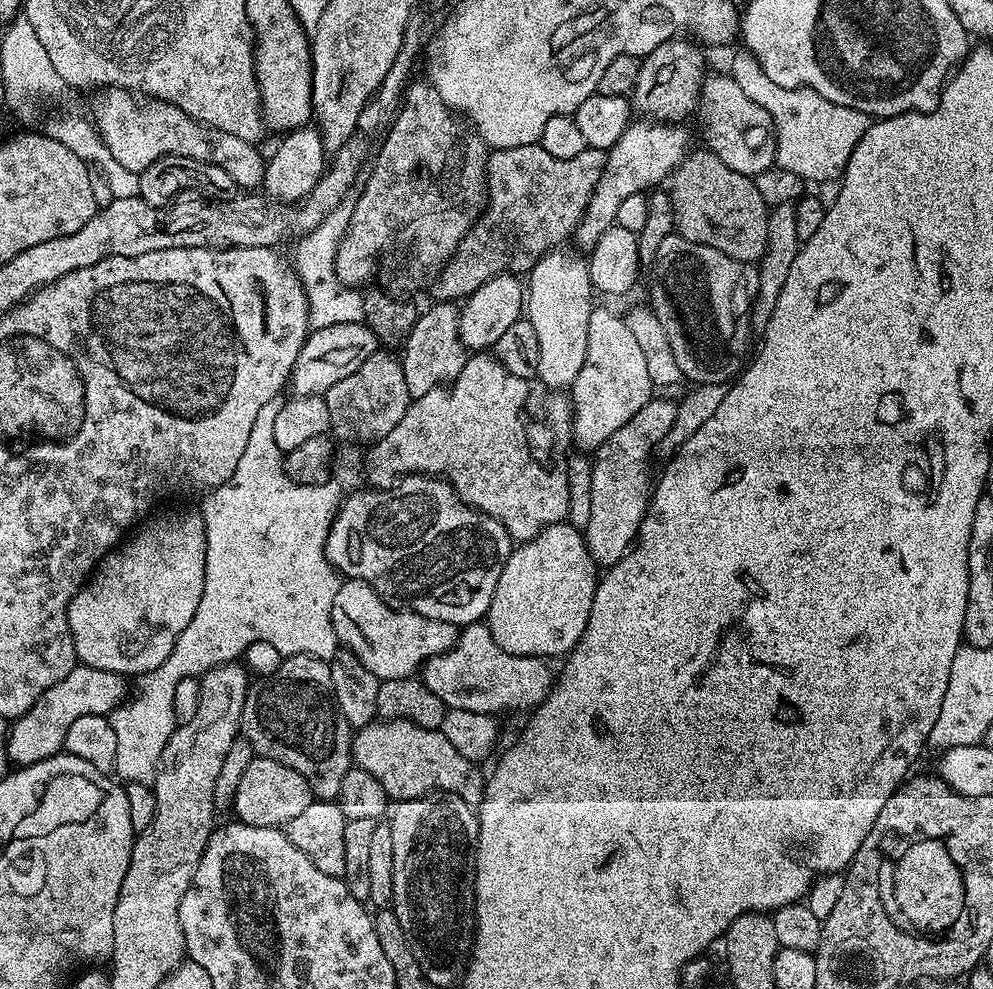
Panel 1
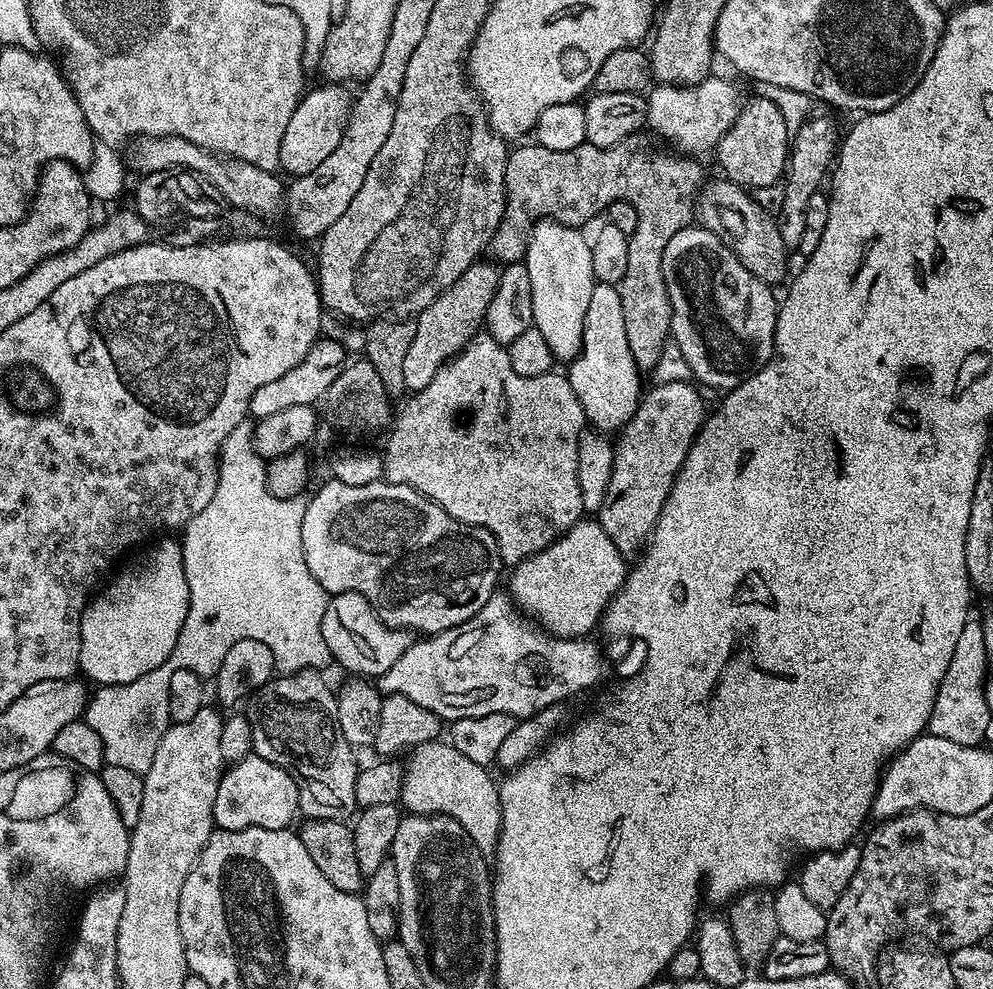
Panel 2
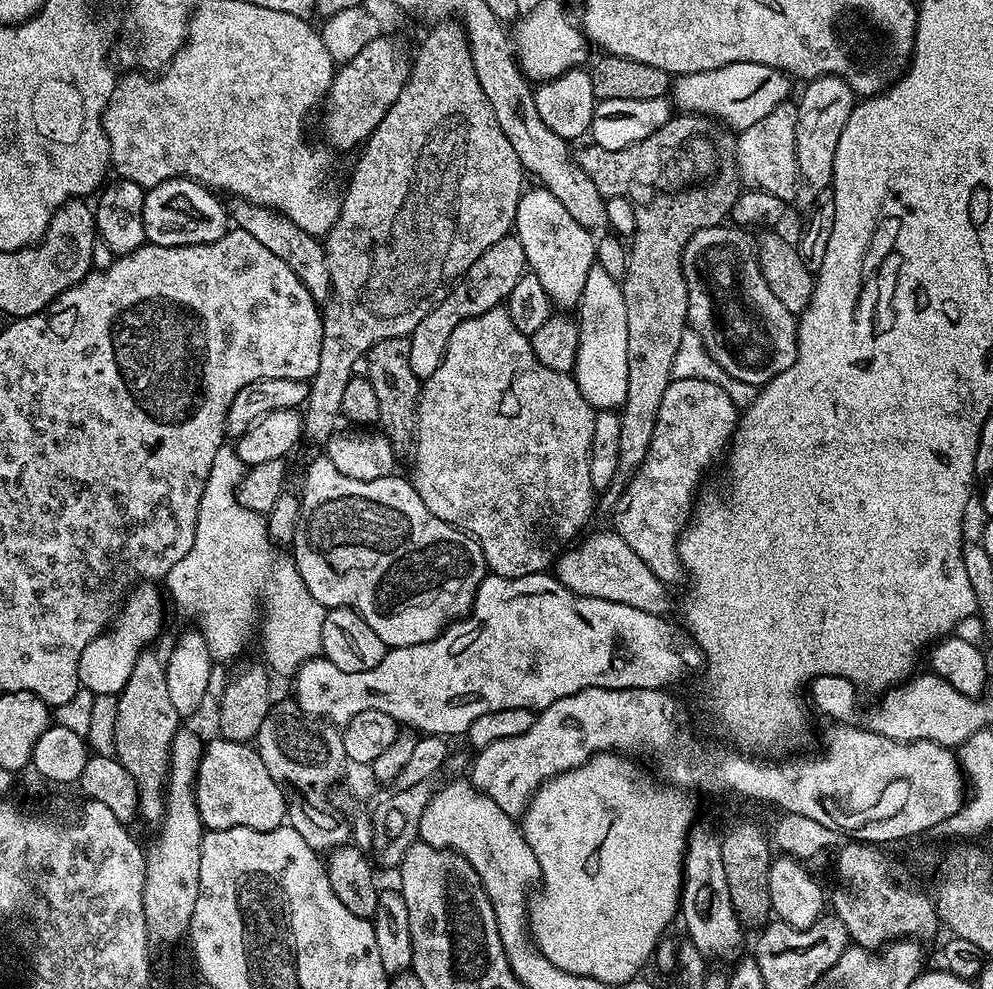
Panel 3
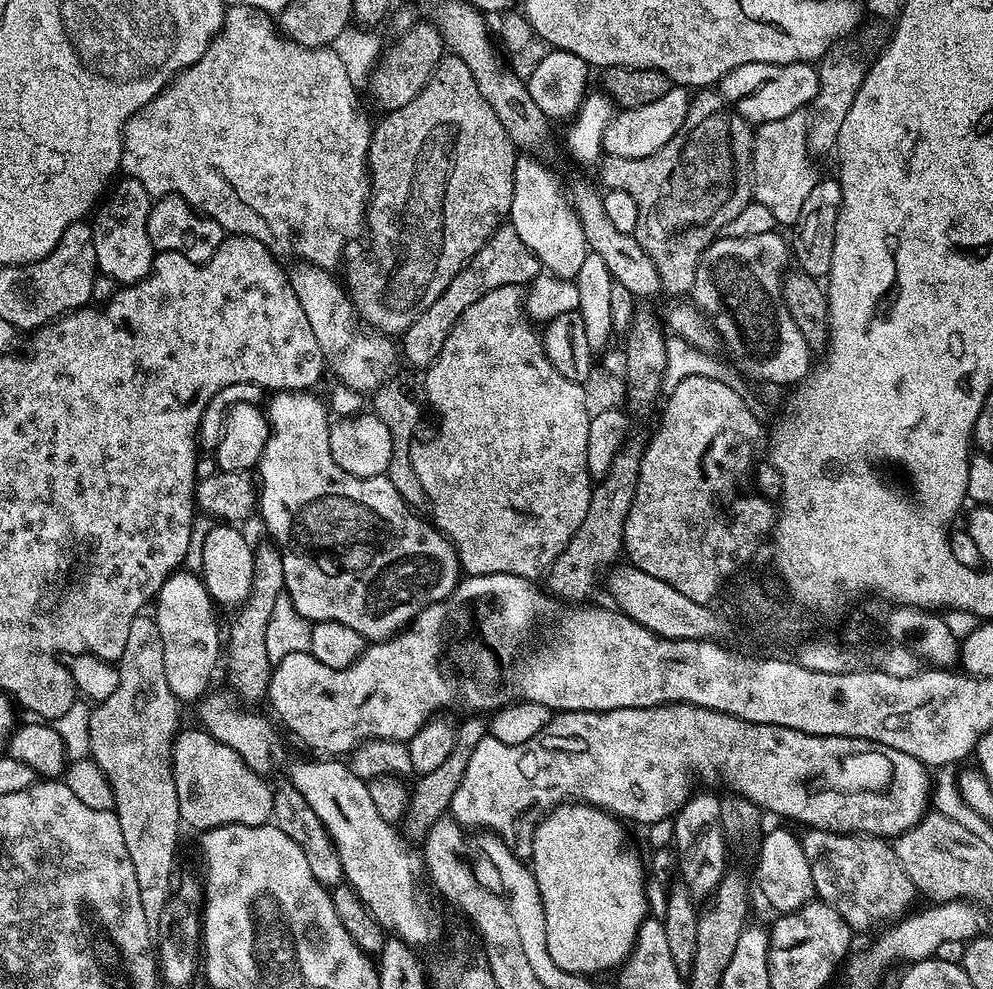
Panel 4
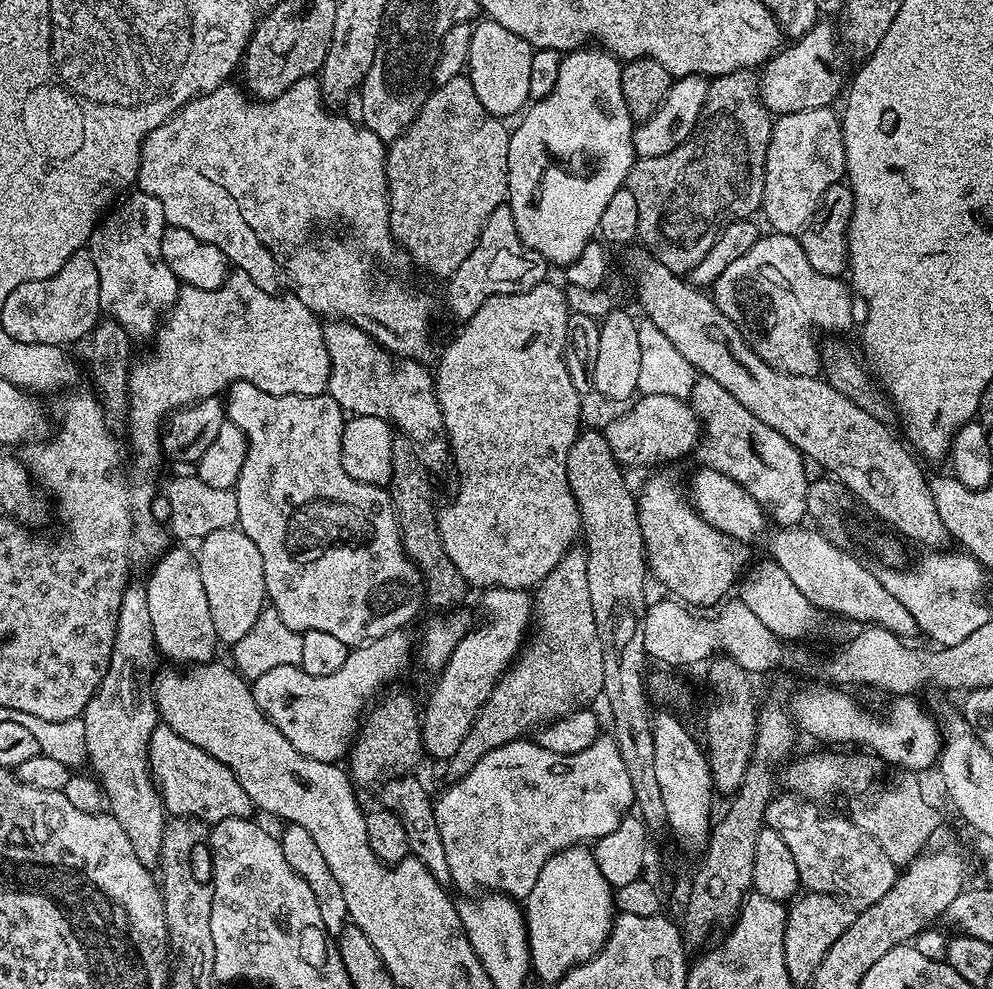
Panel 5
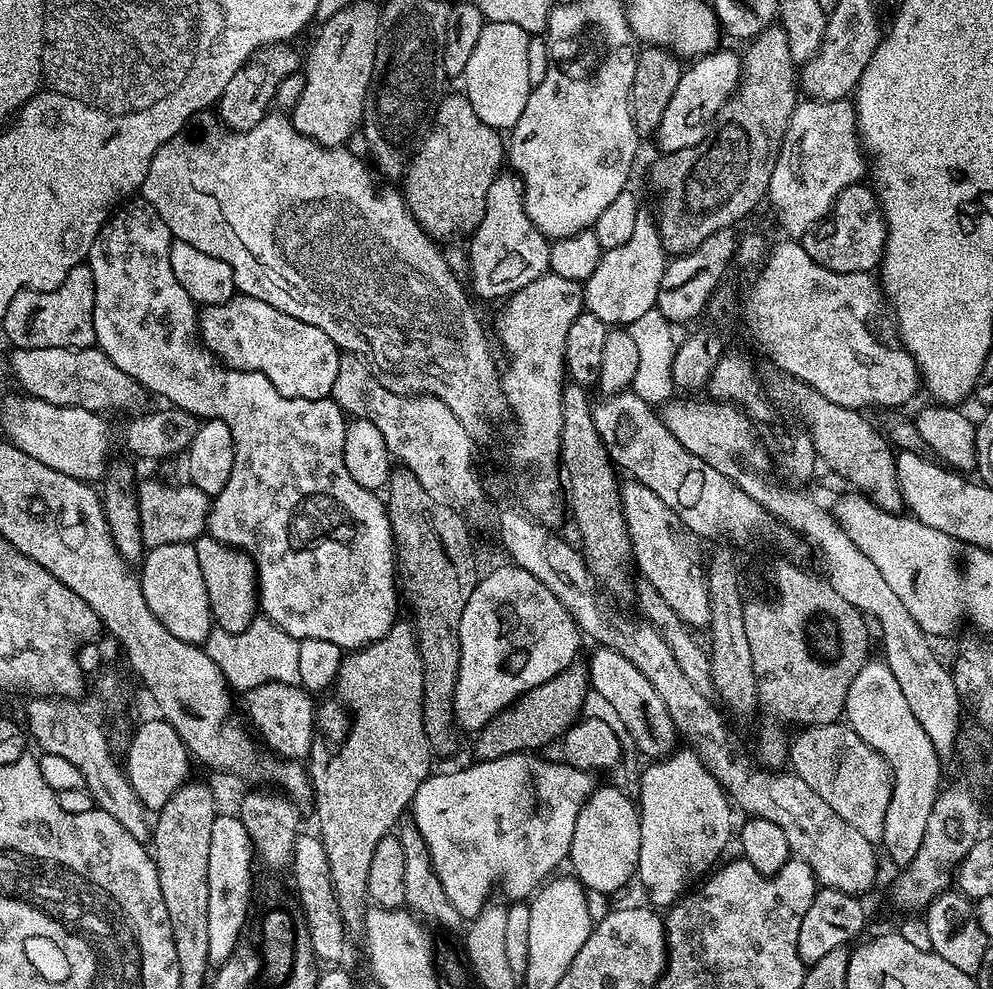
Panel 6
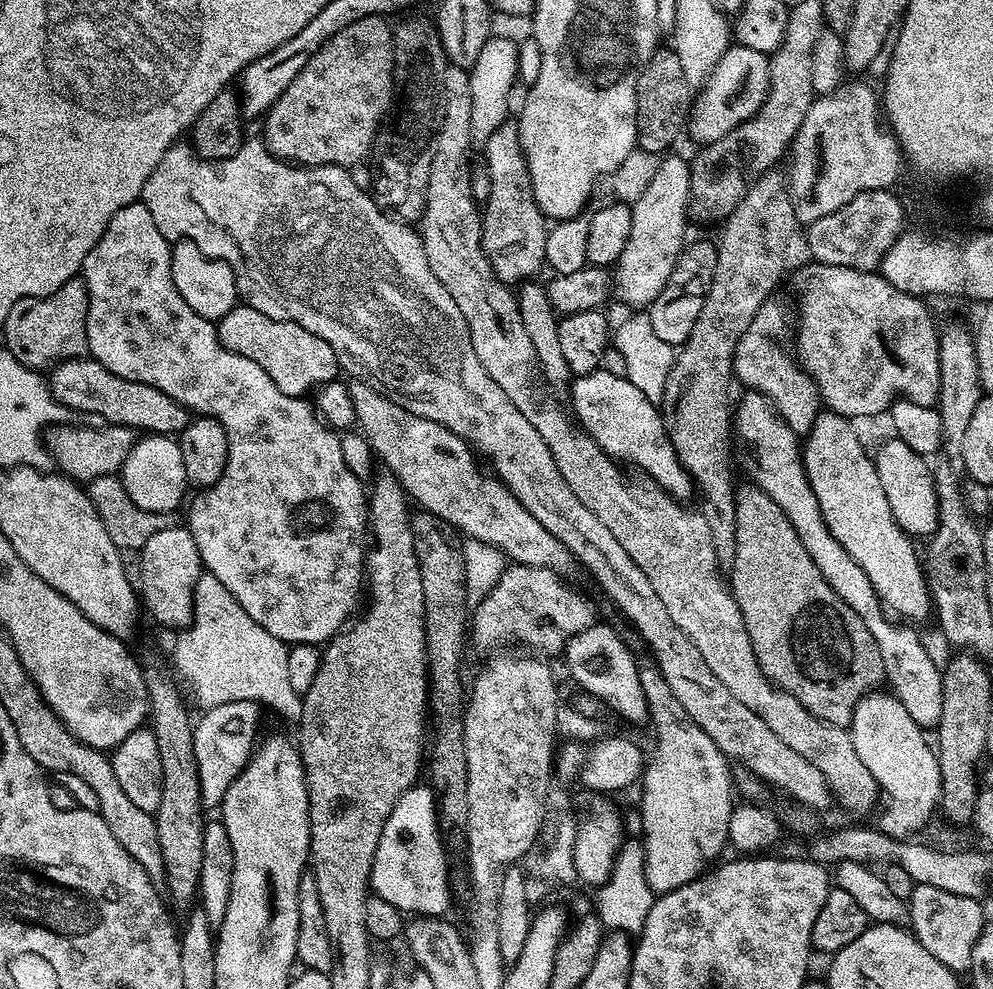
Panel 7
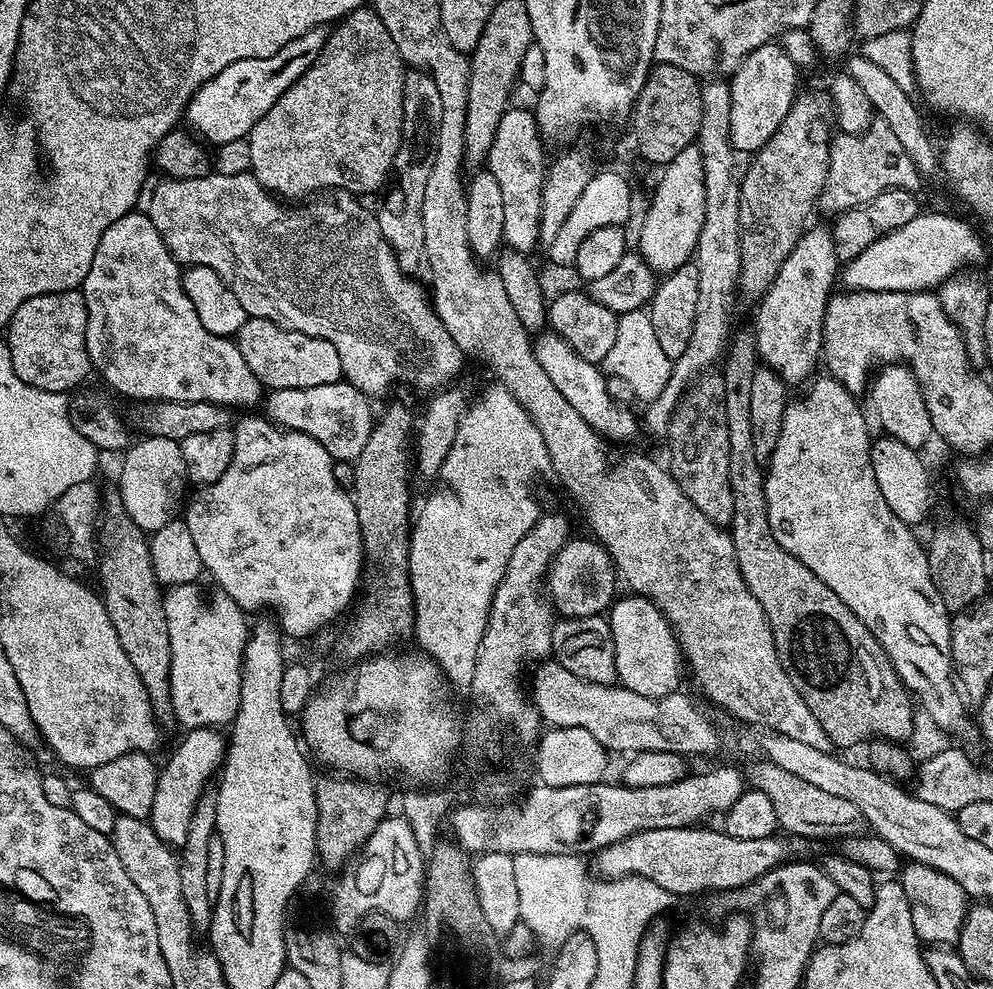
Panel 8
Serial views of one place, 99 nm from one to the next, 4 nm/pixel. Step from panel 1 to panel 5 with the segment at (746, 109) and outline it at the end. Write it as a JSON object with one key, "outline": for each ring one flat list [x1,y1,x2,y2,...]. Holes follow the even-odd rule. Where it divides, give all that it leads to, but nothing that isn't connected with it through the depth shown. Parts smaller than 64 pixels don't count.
{"outline":[[831,107,798,111,796,114,777,117,773,121,764,167,761,213,766,216,770,228,775,232,799,235,816,212,822,194,845,177,841,119,832,111],[804,124,808,124,808,136,816,140,816,144,808,148,808,160,812,160,808,168,816,168,816,176,804,176,804,172,800,172,800,164,804,164,804,160,800,160,800,140,804,140]]}

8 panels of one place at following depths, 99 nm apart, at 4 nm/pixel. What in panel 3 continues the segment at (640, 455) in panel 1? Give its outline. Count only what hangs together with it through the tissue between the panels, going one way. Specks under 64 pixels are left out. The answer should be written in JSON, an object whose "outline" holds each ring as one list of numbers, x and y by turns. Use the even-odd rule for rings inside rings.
{"outline":[[698,378,673,379,662,394,644,461,629,476,628,485,616,502,614,531,665,586,681,579,682,569,676,553,680,529,692,515,704,471,719,452,721,455,727,449,736,431,737,419,735,402,714,382]]}

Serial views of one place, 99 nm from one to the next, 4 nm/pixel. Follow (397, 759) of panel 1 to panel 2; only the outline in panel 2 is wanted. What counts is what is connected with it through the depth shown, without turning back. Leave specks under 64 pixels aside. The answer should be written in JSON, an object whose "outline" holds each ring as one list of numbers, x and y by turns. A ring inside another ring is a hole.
{"outline":[[437,738,420,744,407,753,408,764,403,765,404,785,399,803,417,816,449,816,466,830,466,834,485,854,496,851,502,826,502,806,497,781,492,781,489,769,454,750,454,746]]}

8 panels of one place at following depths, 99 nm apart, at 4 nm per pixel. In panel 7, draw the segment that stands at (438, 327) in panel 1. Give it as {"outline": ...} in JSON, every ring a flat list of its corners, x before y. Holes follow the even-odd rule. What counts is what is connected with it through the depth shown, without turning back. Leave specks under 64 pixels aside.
{"outline":[[512,122,501,125,482,145,482,152,488,159,486,171,490,178,490,194,482,204,482,246,499,280,516,286,535,277,535,272,545,267,546,238,549,234,546,217,534,198,519,127]]}

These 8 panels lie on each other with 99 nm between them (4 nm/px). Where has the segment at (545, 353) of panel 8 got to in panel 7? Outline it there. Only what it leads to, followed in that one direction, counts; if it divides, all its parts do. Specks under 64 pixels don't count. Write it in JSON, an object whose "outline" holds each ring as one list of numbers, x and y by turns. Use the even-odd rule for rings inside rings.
{"outline":[[605,370,576,376,571,381,571,396,573,408,571,411,579,427,587,432,588,437,605,454,617,462,635,466,645,476,658,482,662,490,666,490,673,498,681,502,687,501,688,495,693,495,692,477,674,454,674,446,669,442,668,432,664,429,661,409,652,404,650,398,646,398,646,394,638,390,638,386,629,382,627,376,616,376]]}

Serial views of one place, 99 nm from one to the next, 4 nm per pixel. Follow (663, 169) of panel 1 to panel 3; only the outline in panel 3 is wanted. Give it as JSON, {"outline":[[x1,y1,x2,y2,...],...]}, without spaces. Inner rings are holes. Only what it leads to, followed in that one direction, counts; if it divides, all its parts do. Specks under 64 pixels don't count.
{"outline":[[730,62,726,66,718,66,714,70,695,72,685,76,677,76,670,84,670,100,681,113,707,116,737,133,745,132,754,122,762,121,777,106,787,101,792,95,792,84,788,73,779,72,777,68,762,66,758,62]]}

